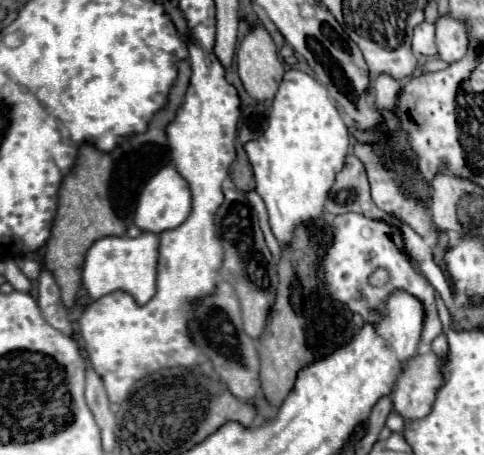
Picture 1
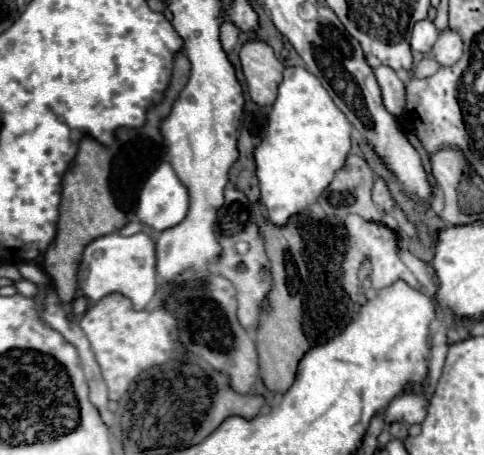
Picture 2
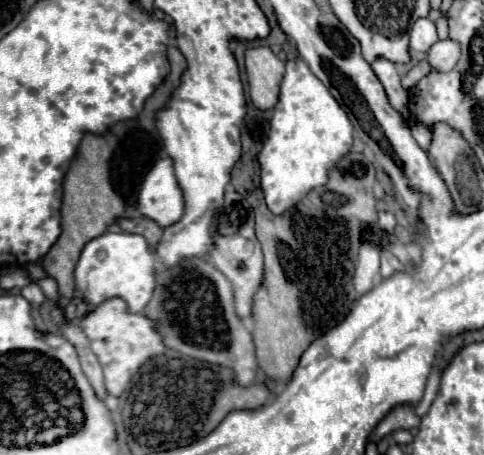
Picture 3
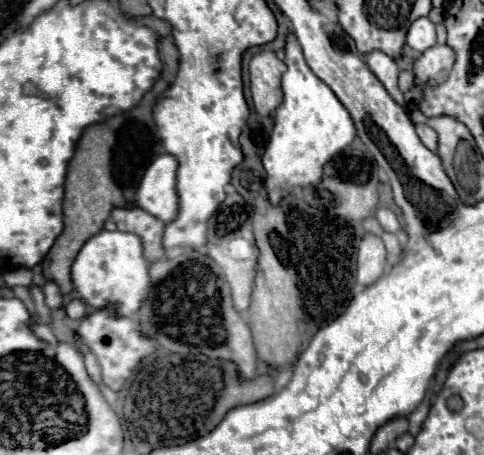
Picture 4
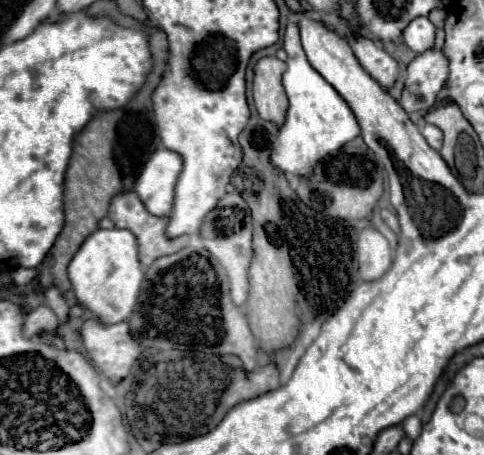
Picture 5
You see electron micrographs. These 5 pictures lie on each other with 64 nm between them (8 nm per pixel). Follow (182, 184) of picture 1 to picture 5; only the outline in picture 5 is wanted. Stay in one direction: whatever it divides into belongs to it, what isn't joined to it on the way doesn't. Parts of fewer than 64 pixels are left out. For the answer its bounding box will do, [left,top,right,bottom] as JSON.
[134,150,180,218]

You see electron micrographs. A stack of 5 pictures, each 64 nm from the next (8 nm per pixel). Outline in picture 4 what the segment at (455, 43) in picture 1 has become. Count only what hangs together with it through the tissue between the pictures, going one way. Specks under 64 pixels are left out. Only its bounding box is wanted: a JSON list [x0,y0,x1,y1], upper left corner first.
[406,44,456,102]

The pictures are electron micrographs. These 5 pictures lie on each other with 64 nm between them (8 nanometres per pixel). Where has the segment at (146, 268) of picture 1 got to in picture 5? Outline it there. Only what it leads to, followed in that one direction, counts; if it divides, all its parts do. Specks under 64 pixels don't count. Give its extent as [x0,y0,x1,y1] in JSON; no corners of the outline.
[68,230,146,324]

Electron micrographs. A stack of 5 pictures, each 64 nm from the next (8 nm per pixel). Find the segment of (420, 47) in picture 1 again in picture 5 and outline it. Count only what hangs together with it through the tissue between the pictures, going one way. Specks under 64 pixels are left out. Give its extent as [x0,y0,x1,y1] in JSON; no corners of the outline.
[402,16,434,52]

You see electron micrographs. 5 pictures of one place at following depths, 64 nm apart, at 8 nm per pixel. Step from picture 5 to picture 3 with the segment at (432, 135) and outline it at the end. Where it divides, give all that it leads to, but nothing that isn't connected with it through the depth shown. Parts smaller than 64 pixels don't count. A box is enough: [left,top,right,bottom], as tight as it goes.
[412,124,432,150]

